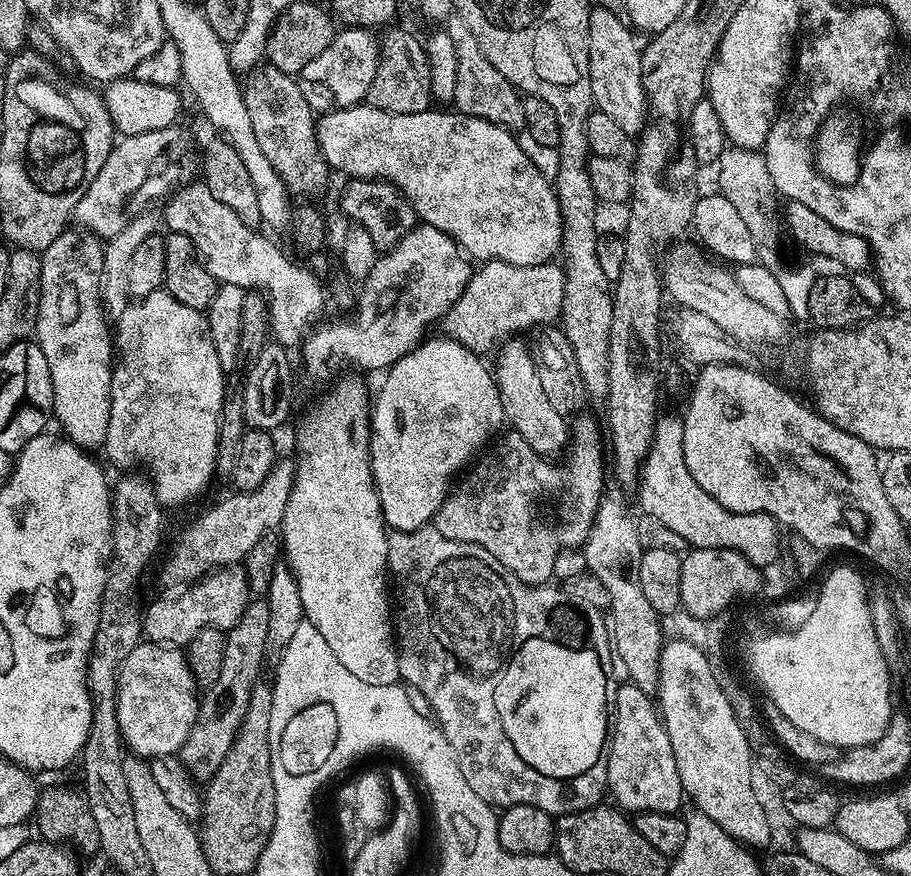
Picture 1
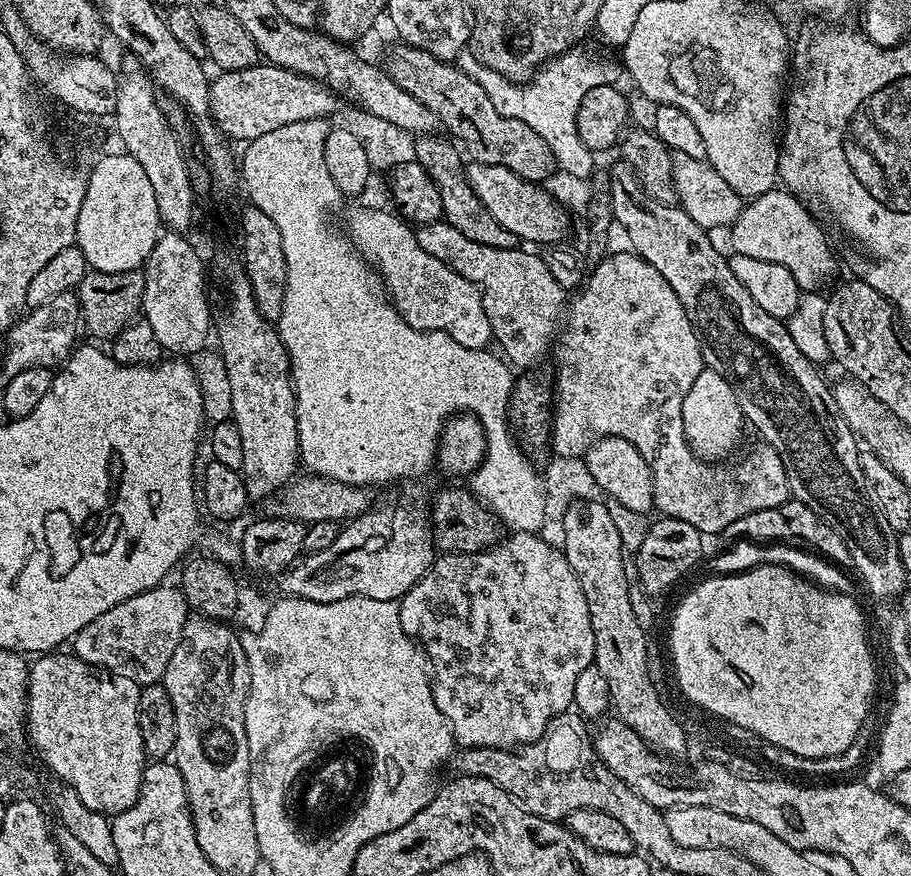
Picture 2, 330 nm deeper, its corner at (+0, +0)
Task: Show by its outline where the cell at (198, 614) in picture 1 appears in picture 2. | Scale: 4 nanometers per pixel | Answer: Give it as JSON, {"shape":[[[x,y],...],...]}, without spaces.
{"shape":[[[165,582],[158,588],[151,588],[142,594],[134,594],[134,598],[126,598],[118,606],[106,610],[106,614],[98,614],[94,622],[82,626],[78,634],[70,641],[71,651],[82,662],[93,664],[105,672],[122,674],[122,678],[130,678],[138,685],[159,684],[163,681],[166,666],[170,666],[170,658],[174,658],[174,649],[178,647],[178,638],[182,638],[182,630],[186,626],[190,609],[188,599],[179,587]]]}

